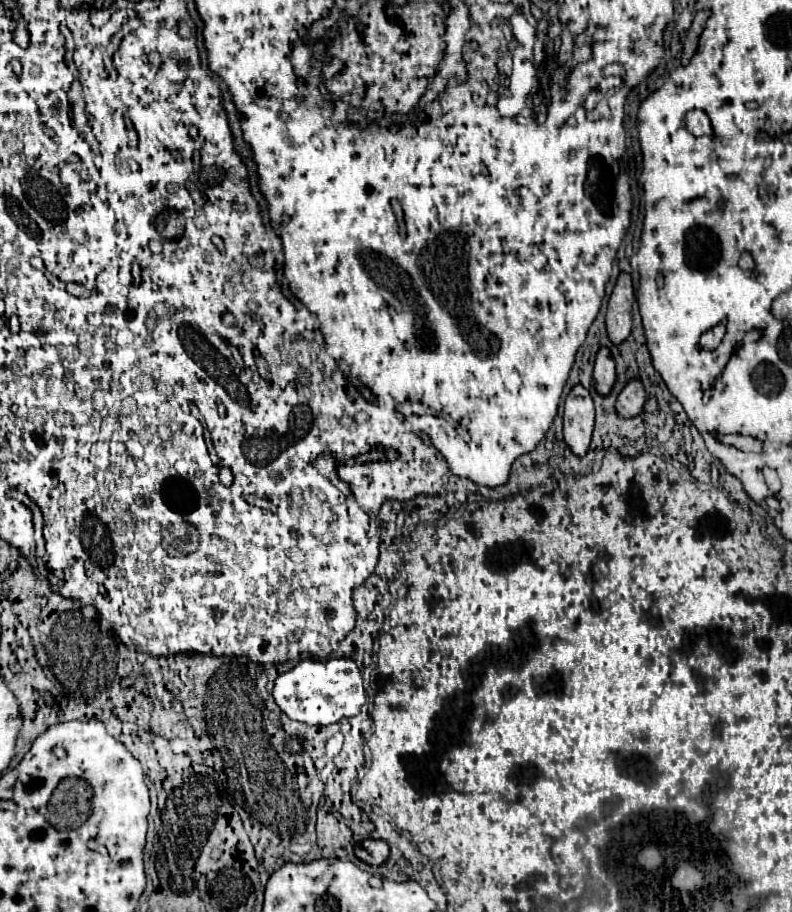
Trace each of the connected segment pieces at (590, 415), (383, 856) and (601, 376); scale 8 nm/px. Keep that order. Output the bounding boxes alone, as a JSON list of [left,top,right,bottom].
[[563,385,595,457],[355,839,389,867],[593,347,615,397]]

